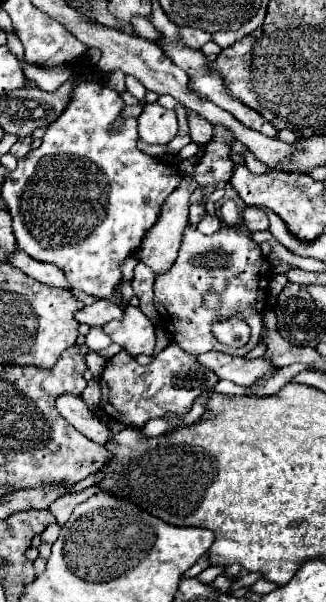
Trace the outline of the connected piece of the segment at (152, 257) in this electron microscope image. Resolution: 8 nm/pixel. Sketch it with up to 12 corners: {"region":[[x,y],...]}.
{"region":[[190,175],[164,201],[156,225],[146,233],[140,259],[154,273],[176,261],[188,227]]}

